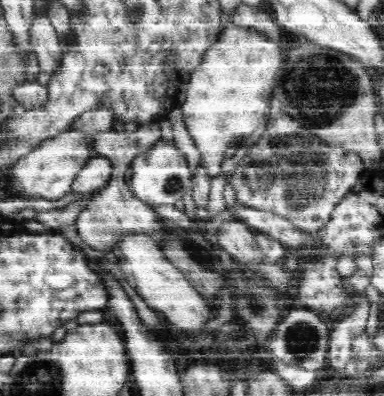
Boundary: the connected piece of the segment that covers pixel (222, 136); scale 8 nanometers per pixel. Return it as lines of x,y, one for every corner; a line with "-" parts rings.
229,23
220,31
218,39
201,59
201,64
193,69
190,81
185,83
181,91
181,99
178,103
186,129
194,140
201,154
201,162
209,177
213,178
221,171
221,159
225,159
227,147
237,146
245,135
251,135
259,129
259,123
263,121
269,99
273,98
275,84
280,84
281,77
285,73
283,65
286,58
279,44
265,34
253,29

